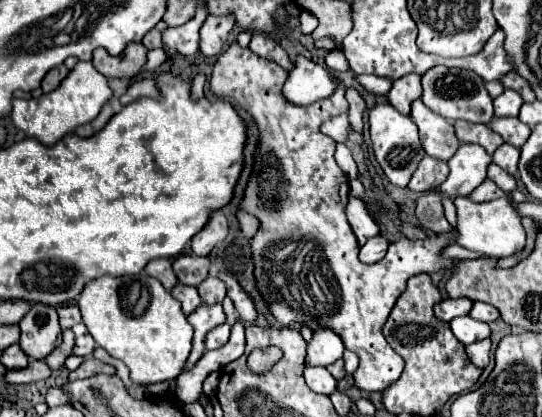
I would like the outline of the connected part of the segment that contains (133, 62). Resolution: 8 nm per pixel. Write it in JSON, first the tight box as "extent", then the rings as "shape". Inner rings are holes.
{"extent":[91,44,147,78],"shape":[[[129,44],[123,56],[109,56],[103,48],[99,48],[91,62],[107,78],[133,78],[147,62],[147,48],[143,44]]]}

